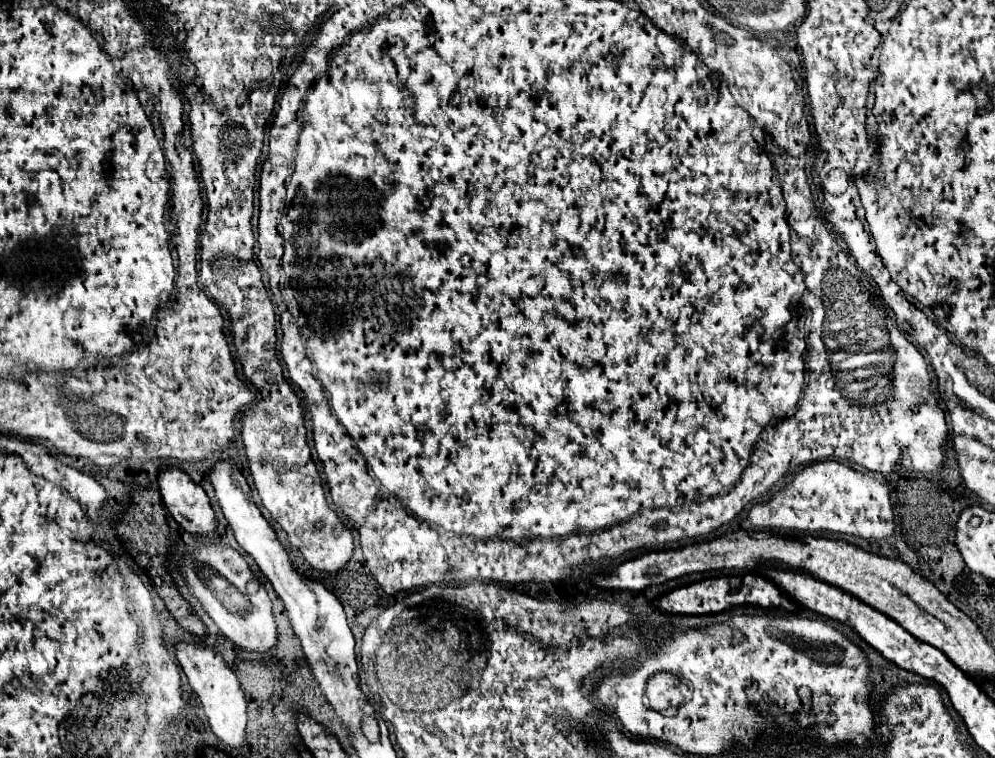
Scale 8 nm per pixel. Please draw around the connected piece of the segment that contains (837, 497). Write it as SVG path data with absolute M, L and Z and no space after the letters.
M837 461L813 463L801 469L793 481L785 485L785 489L779 491L773 499L753 505L749 521L761 529L787 529L805 533L835 531L875 541L891 537L895 529L887 485Z

